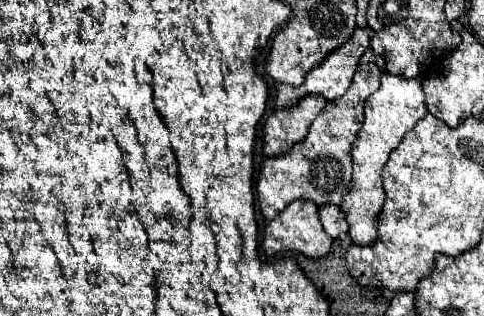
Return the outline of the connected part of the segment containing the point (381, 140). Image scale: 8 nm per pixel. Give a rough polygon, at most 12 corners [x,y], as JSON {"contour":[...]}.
{"contour":[[381,76],[343,196],[355,244],[377,240],[383,168],[425,118],[417,78]]}

